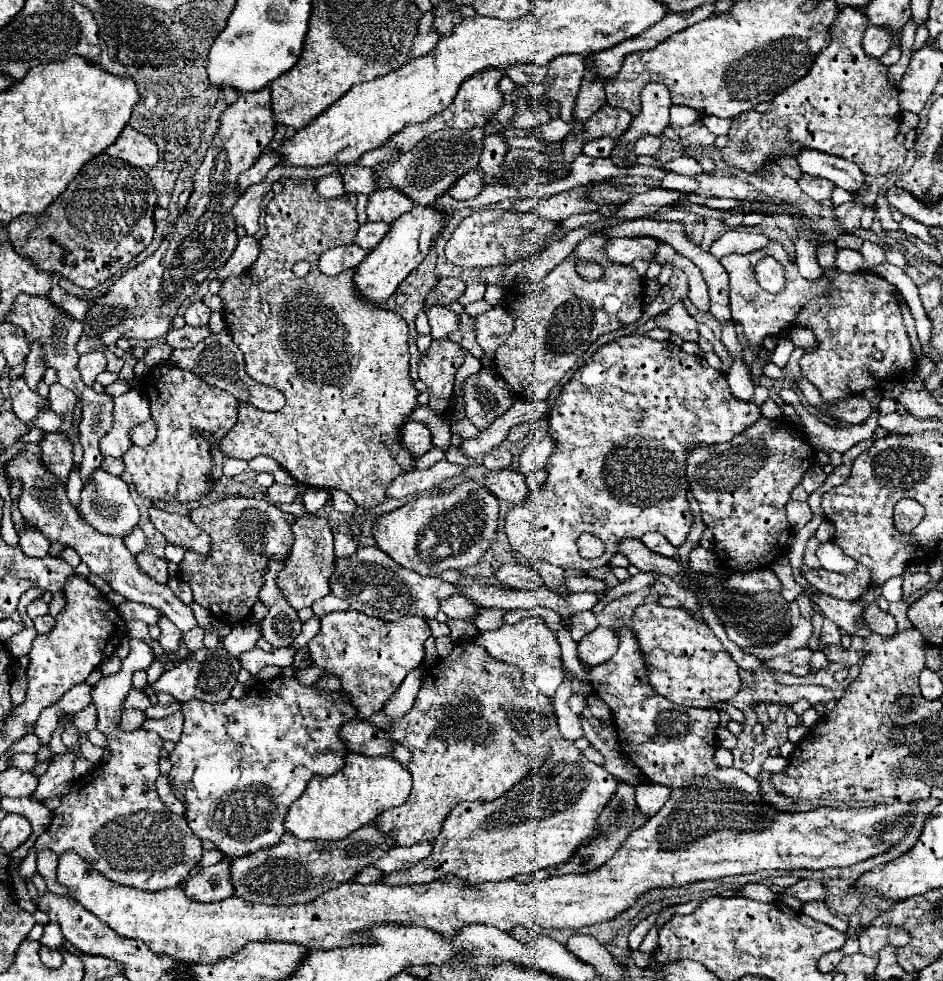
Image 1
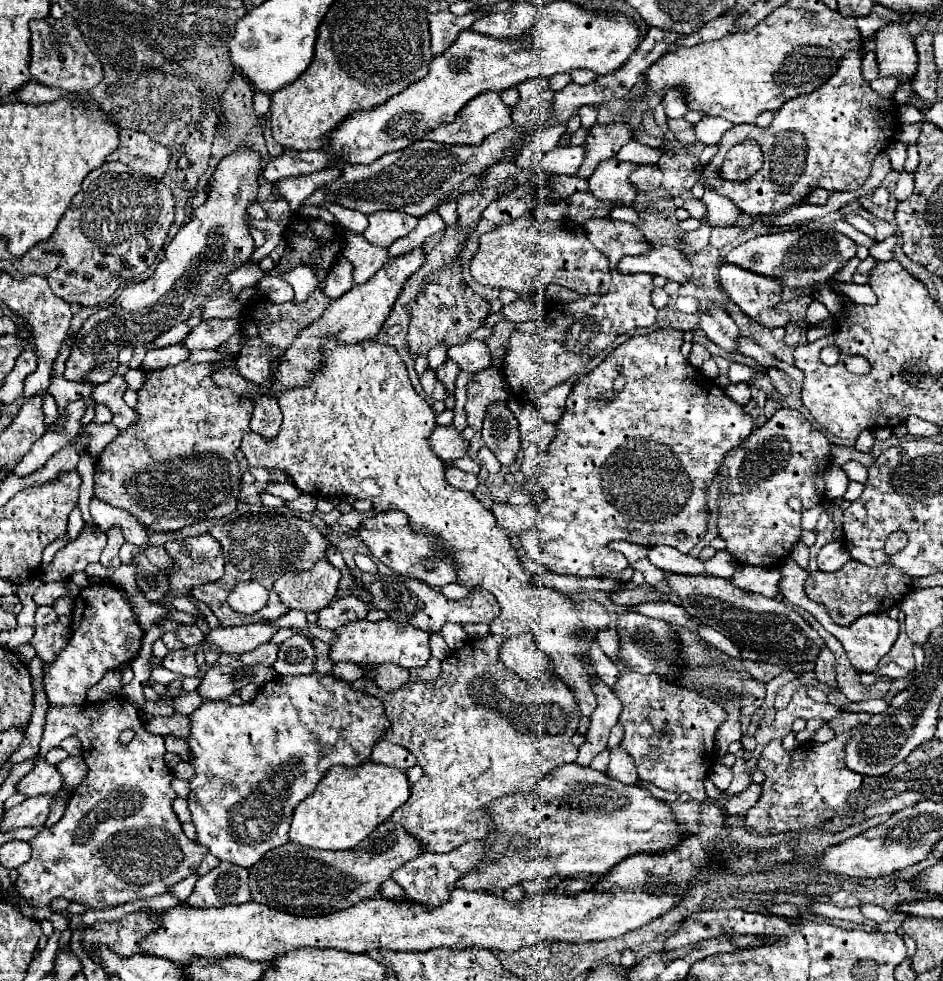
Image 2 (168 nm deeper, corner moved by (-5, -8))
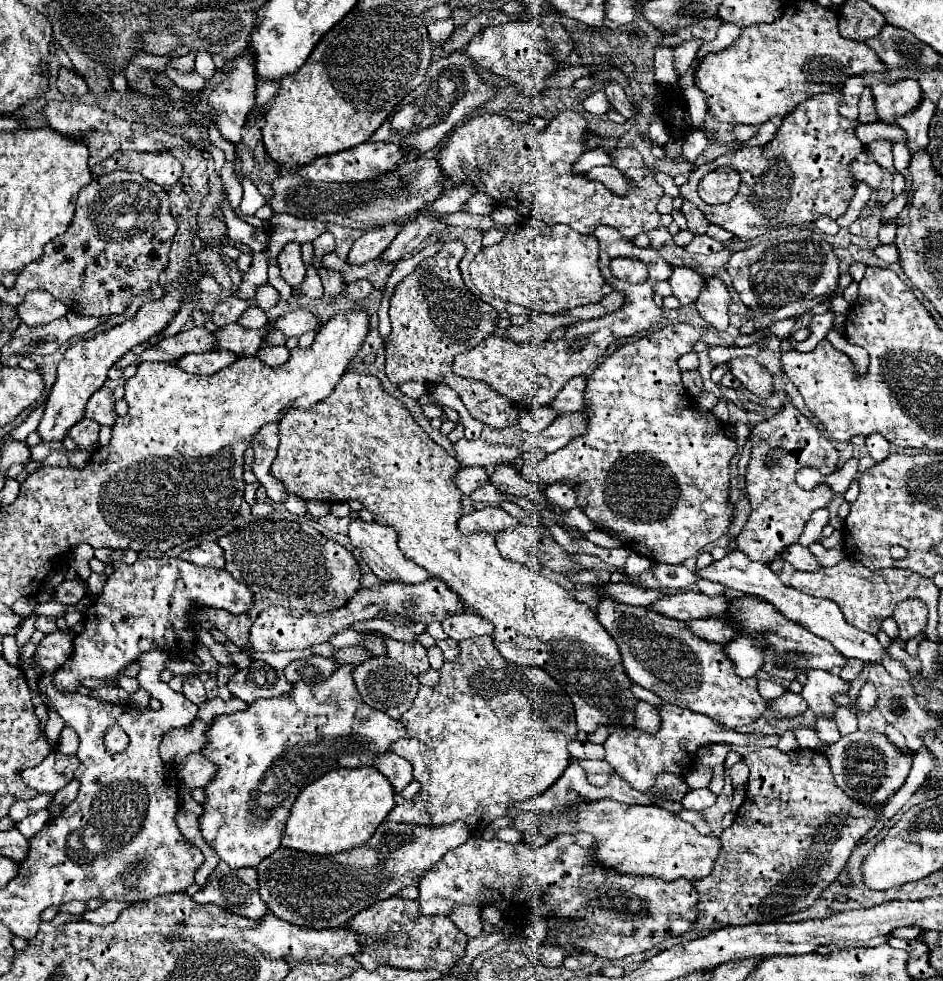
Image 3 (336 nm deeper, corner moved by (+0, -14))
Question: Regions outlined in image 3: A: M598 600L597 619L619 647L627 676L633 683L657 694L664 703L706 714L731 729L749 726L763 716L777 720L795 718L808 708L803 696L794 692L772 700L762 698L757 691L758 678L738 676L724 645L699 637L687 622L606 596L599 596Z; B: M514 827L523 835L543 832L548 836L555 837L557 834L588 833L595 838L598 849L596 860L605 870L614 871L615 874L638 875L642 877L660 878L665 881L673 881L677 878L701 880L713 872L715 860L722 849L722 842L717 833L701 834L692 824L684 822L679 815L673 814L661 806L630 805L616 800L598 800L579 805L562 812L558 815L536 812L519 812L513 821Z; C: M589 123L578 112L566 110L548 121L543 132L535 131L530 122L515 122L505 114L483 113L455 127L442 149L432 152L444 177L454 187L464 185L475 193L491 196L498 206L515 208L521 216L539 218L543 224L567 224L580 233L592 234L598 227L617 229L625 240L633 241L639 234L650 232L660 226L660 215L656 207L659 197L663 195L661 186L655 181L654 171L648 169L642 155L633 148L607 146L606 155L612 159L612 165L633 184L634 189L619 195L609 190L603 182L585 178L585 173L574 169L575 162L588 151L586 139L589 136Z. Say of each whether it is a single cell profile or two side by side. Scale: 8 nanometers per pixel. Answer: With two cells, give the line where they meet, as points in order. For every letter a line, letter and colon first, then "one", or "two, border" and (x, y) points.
A: one
B: one
C: one

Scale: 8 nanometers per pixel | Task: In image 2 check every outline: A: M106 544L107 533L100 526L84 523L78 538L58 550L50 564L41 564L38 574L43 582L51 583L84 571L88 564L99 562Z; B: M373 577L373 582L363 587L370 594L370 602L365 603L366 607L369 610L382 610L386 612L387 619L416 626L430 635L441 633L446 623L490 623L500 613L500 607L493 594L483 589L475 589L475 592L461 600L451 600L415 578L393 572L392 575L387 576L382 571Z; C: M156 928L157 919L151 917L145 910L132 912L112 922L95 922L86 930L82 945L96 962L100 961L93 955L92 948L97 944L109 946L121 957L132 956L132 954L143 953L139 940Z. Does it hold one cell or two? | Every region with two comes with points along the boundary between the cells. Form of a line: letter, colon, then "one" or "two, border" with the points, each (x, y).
A: one
B: one
C: one

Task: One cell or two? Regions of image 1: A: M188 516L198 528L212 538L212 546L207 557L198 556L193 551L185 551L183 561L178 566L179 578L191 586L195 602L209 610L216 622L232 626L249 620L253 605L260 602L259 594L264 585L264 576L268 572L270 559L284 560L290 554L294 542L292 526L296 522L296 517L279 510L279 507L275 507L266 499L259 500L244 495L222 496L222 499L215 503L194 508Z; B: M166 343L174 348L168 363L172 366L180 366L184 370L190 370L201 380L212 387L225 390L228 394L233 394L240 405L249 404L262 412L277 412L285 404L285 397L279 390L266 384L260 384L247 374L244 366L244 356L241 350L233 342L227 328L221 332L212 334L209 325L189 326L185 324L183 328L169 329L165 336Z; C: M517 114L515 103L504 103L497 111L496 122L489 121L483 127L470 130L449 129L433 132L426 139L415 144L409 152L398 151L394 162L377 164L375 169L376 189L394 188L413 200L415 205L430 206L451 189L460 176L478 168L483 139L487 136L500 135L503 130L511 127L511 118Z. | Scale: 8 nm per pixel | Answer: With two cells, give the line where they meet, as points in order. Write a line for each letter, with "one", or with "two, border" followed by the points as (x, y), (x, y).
A: one
B: two, border (211, 334), (193, 346), (174, 349)
C: one

